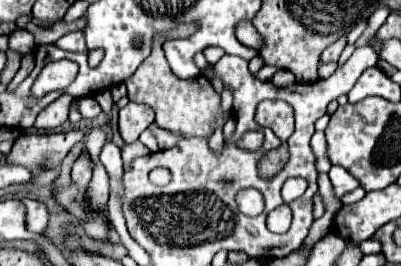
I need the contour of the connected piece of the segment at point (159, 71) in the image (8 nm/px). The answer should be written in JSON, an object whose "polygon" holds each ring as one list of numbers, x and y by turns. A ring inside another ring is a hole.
{"polygon":[[181,24,175,30,163,35,156,35,151,55,143,61,143,65,125,81,127,97,135,103,145,103,155,111,155,125,181,137,211,137,217,127,223,127,227,121,227,113,221,111,221,97,213,89,211,81,203,75,193,79,179,79,165,58,162,43,168,38,185,38,195,32,195,24]]}

